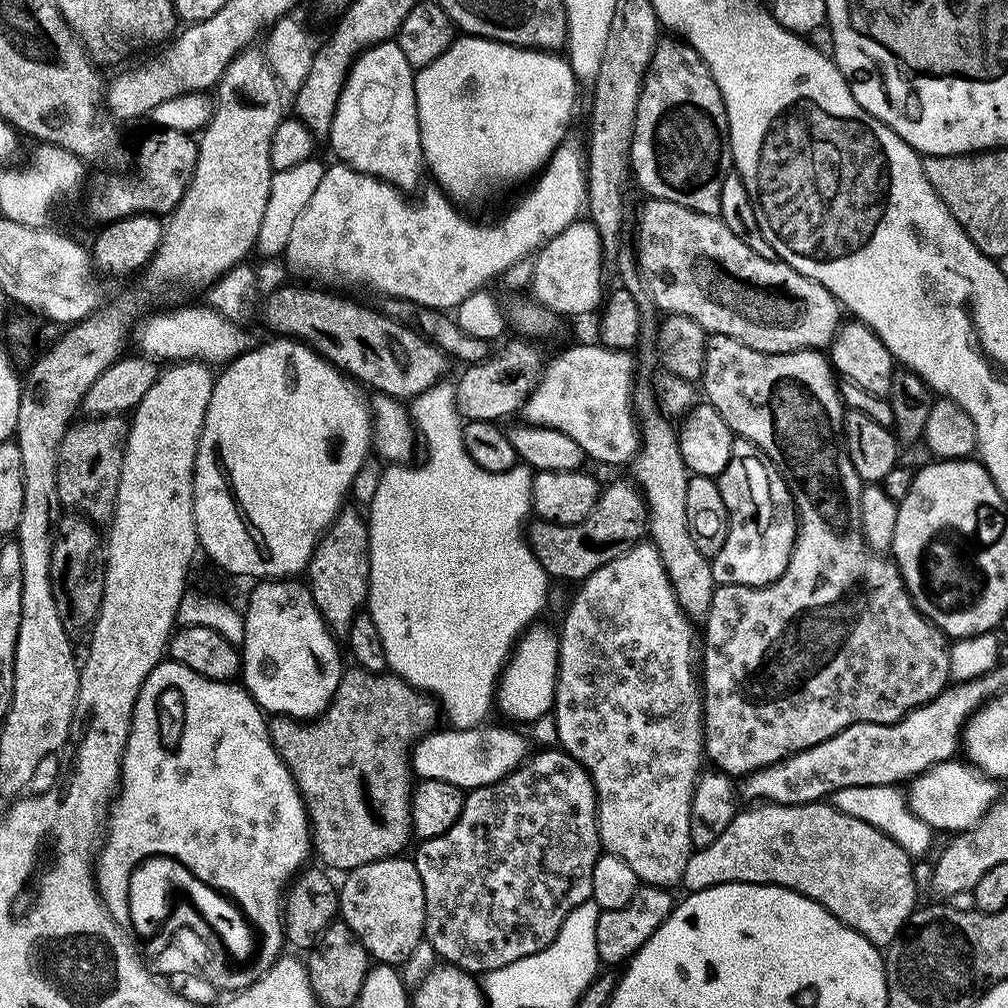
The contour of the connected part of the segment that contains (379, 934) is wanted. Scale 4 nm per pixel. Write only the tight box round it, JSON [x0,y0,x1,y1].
[339,855,426,966]

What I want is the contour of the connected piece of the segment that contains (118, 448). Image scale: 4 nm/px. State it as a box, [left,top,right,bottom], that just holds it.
[58,416,129,522]

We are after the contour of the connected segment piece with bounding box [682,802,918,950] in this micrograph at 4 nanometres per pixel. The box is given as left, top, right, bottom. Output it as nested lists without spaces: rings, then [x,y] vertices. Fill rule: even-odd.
[[[756,802],[748,806],[745,812],[744,809],[737,811],[734,822],[730,822],[730,826],[726,826],[726,830],[722,830],[722,834],[718,834],[718,838],[714,842],[710,842],[710,846],[697,848],[693,851],[692,856],[686,862],[686,874],[682,884],[683,887],[686,886],[685,889],[688,892],[701,892],[707,888],[713,888],[715,884],[777,884],[779,888],[800,892],[806,898],[818,902],[826,910],[830,910],[830,914],[834,914],[834,918],[838,918],[848,928],[853,928],[855,932],[865,936],[877,948],[884,950],[905,931],[908,921],[912,918],[912,913],[918,908],[918,903],[916,904],[916,876],[912,873],[912,864],[914,864],[913,857],[908,855],[901,844],[894,842],[894,838],[890,838],[882,830],[870,826],[870,822],[862,822],[862,818],[842,814],[837,808],[833,808],[831,803],[770,804]]]

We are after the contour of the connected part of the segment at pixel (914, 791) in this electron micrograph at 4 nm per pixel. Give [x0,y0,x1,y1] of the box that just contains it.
[906,758,998,834]

